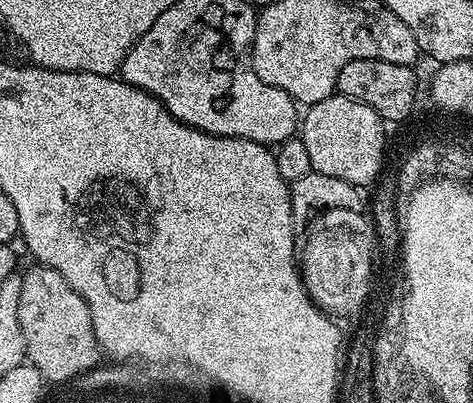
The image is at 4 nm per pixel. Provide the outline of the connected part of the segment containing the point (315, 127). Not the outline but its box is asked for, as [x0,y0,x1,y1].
[298,93,386,188]

